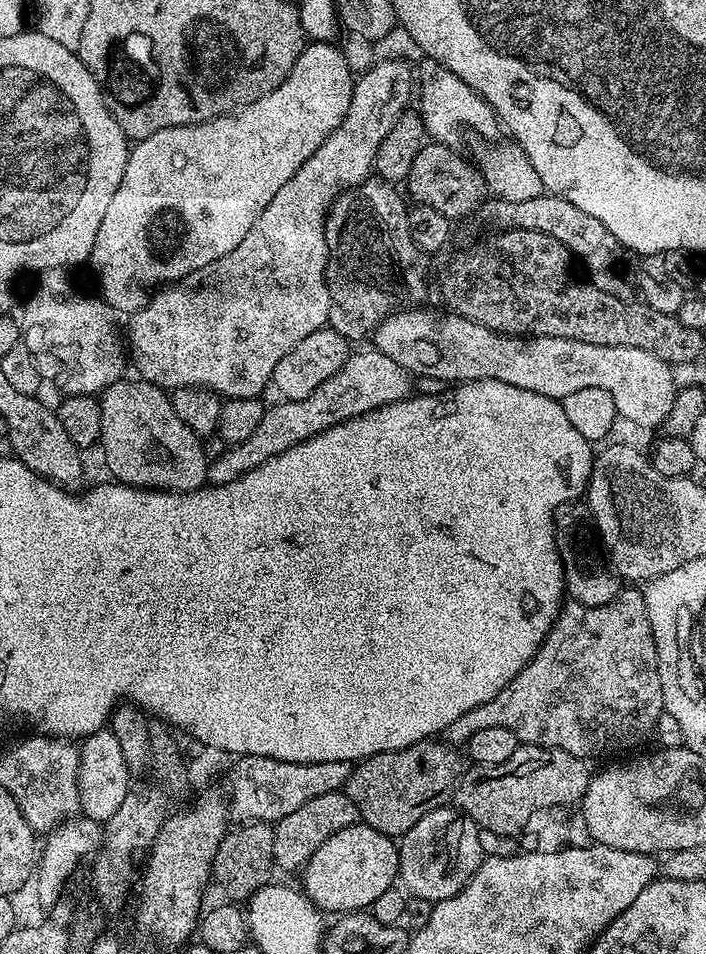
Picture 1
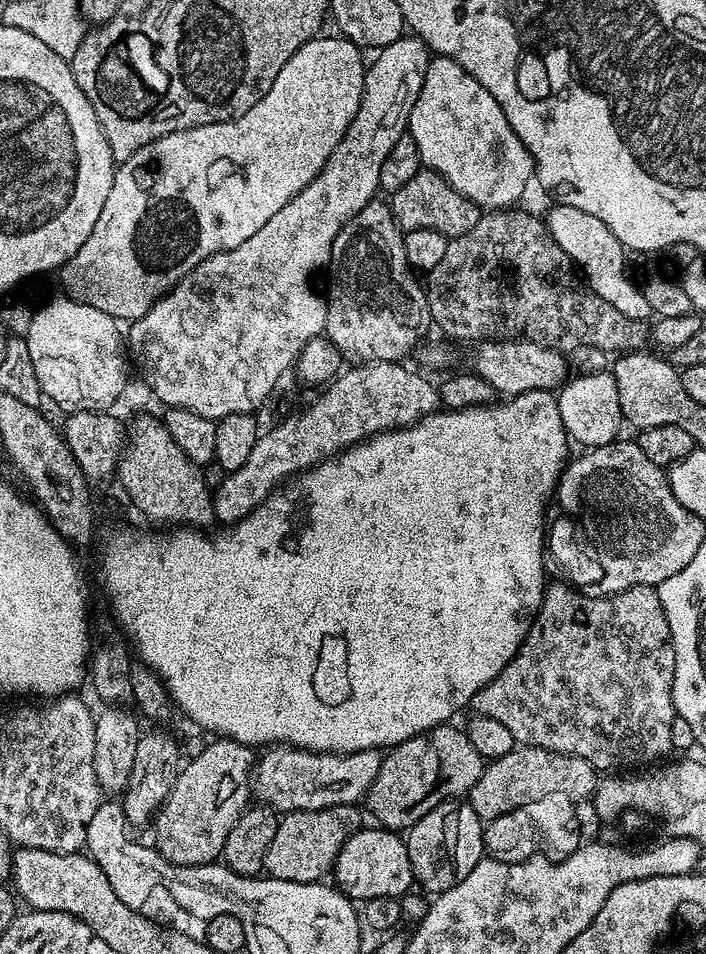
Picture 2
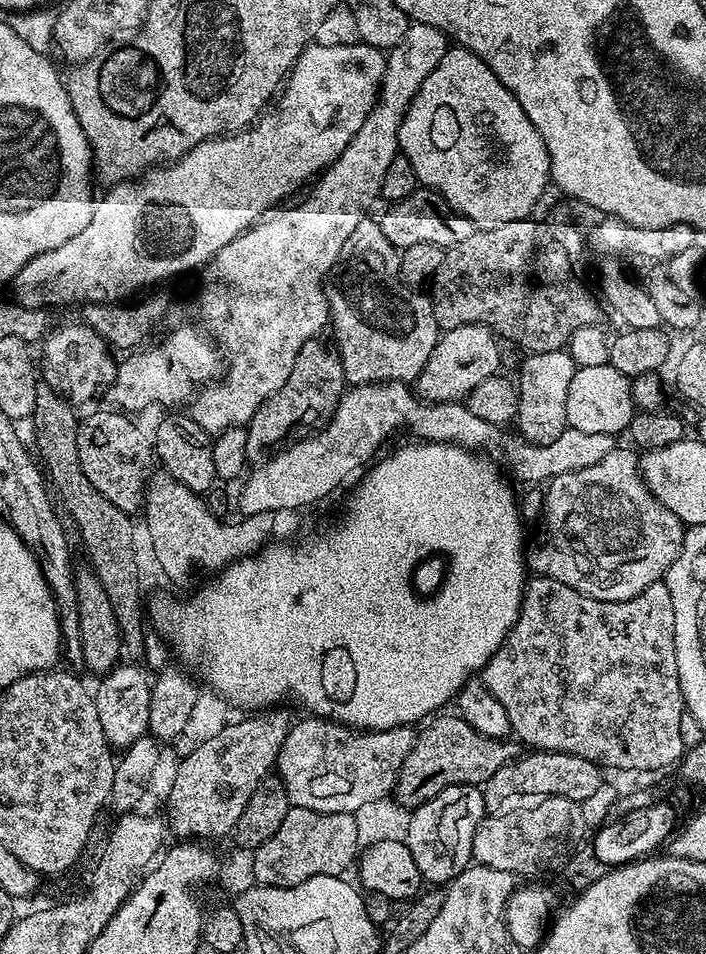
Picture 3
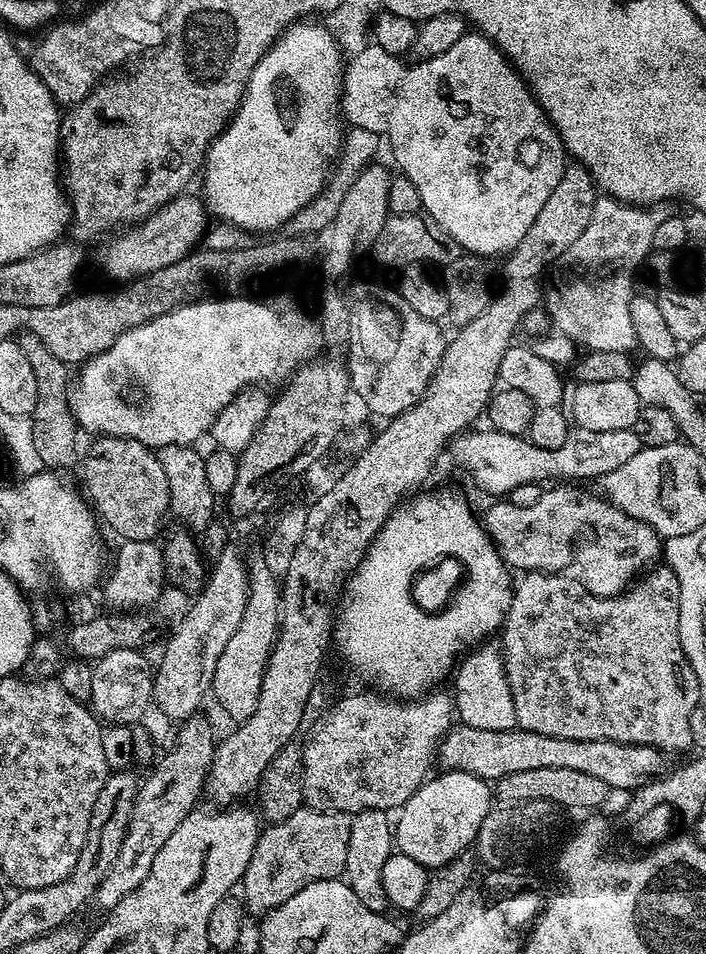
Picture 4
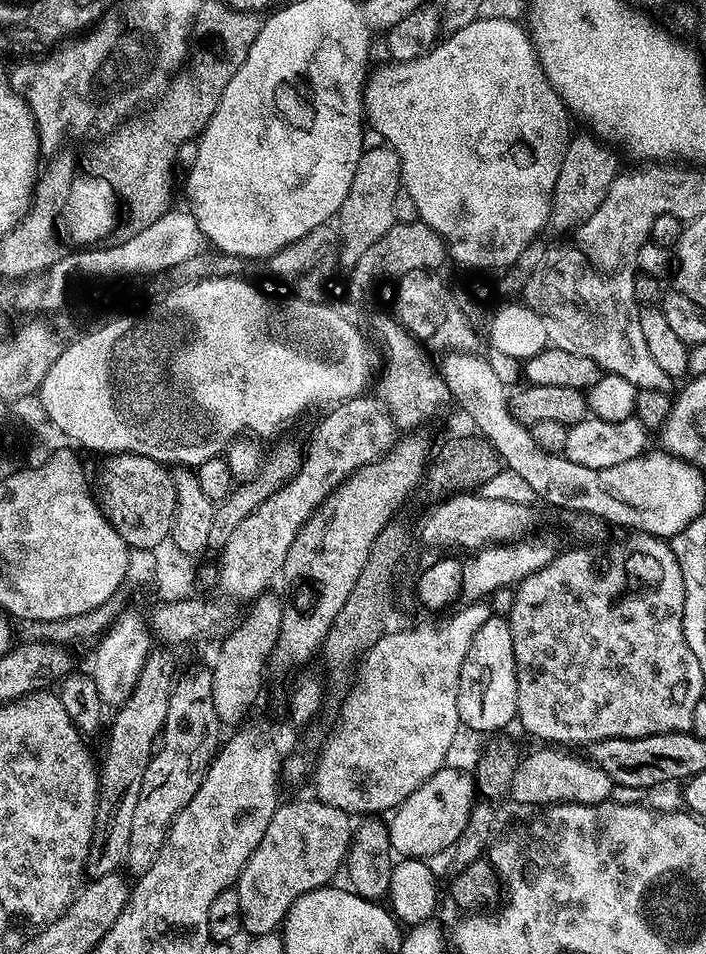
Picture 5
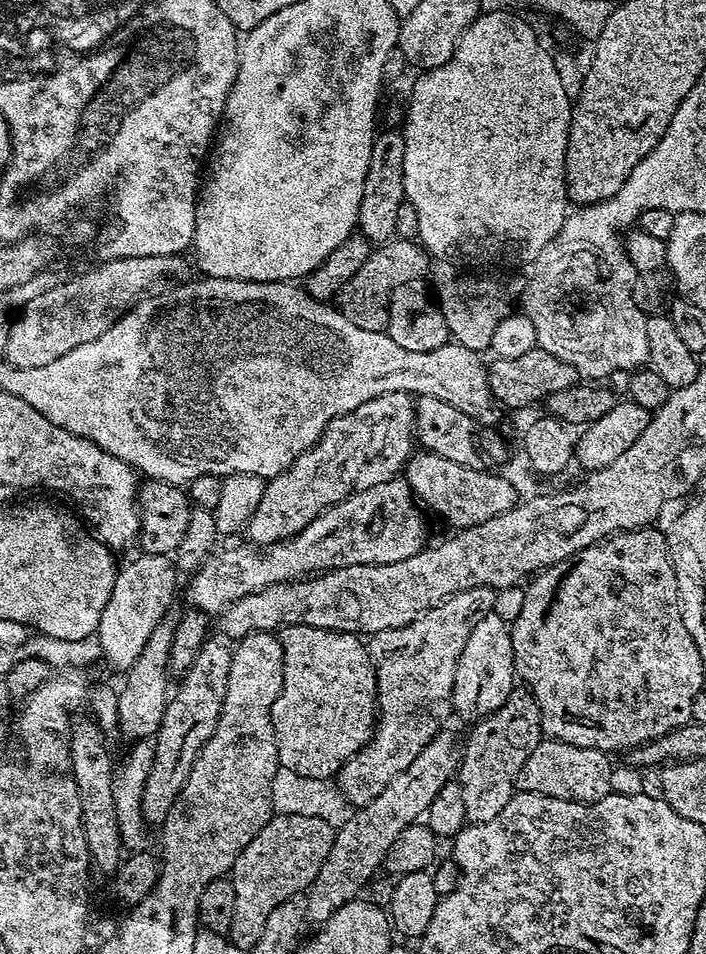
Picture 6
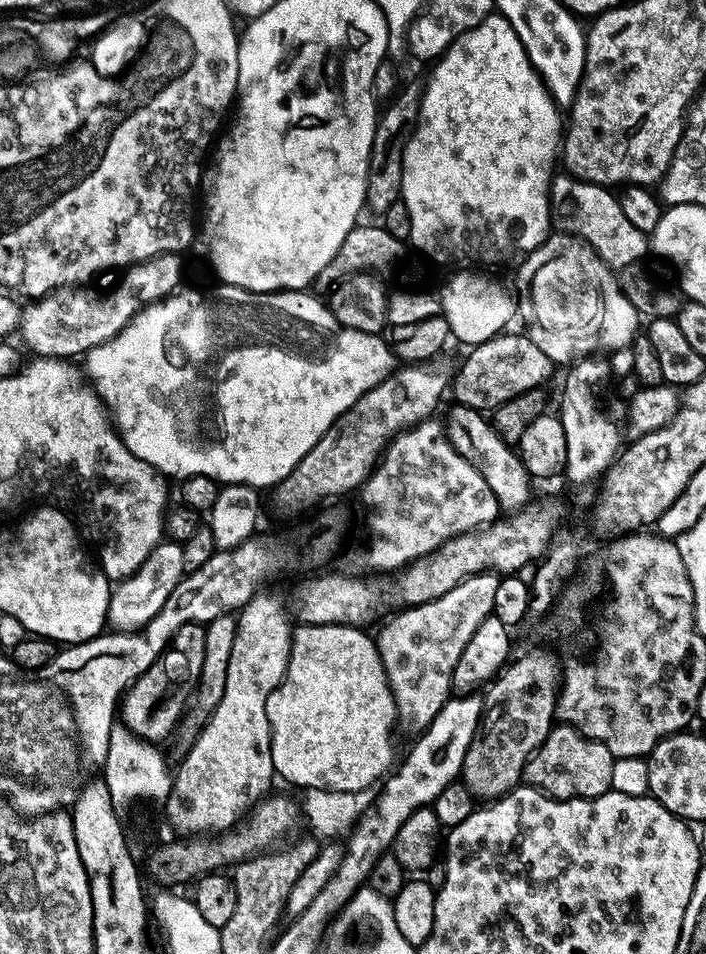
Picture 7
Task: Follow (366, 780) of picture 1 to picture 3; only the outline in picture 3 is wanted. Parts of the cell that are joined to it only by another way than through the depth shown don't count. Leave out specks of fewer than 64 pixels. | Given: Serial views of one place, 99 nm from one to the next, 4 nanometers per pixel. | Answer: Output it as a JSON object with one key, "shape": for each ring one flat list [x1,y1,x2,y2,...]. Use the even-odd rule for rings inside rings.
{"shape":[[459,714,444,715,429,719,419,729,410,754,406,754,406,762,402,762,402,770,396,779,394,799,409,810,422,806,455,784,487,785,494,774,498,774,498,770,521,755,519,743,508,738,499,740,478,734,478,730,474,730,474,726,470,726,470,722,463,720]]}

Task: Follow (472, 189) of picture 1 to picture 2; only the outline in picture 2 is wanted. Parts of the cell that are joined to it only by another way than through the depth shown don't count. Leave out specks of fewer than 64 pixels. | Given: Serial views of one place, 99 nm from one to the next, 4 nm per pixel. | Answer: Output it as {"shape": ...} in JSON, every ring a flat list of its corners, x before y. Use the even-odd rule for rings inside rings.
{"shape":[[427,170,414,174,414,178,410,178,410,182,402,186,402,190,391,193,390,207,392,217,395,218,401,232,434,230,449,238,466,234,479,222,482,215,482,209,470,202,470,198,458,194,458,190,454,190,454,186,446,182,446,178]]}

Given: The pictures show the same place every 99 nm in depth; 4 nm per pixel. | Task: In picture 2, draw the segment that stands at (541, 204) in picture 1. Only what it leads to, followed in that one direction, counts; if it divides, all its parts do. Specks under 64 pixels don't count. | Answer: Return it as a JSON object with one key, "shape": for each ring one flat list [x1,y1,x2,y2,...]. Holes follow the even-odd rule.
{"shape":[[553,203,553,208,546,215,548,232,566,250,568,257,572,259,577,269,592,268,592,273,586,276,586,283,594,294,598,294,614,310,626,314,626,318,647,321,653,315,650,310,650,302,646,302,646,294,639,283,632,284,628,276,624,276,624,244,602,222,602,218,594,218,594,214,586,214,586,210,578,210,578,206,566,206,565,204]]}

